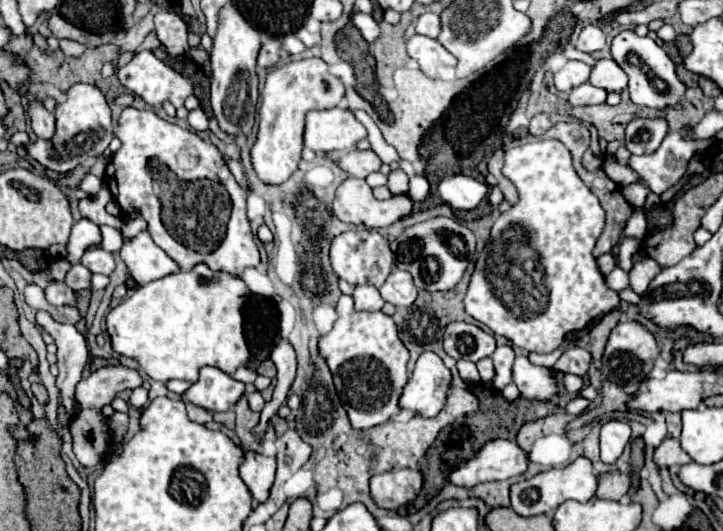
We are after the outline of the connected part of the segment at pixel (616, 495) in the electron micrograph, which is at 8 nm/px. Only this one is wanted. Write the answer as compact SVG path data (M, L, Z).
M611 471L605 475L599 475L599 487L597 487L597 497L599 499L609 499L609 501L619 501L629 489L629 475L621 471Z

